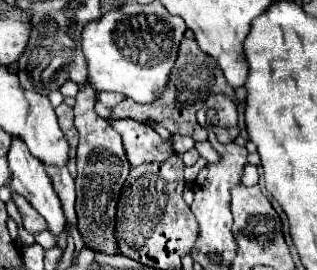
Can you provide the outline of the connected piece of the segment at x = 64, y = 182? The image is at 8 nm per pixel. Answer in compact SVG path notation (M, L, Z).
M43 164L43 166L45 166L47 176L53 182L55 192L61 198L61 204L63 204L67 220L73 222L73 238L77 242L77 252L79 252L83 248L83 240L81 240L81 236L79 236L79 232L75 228L75 208L73 208L75 206L75 182L73 182L73 178L71 178L71 174L69 174L67 168L49 168L47 164Z

